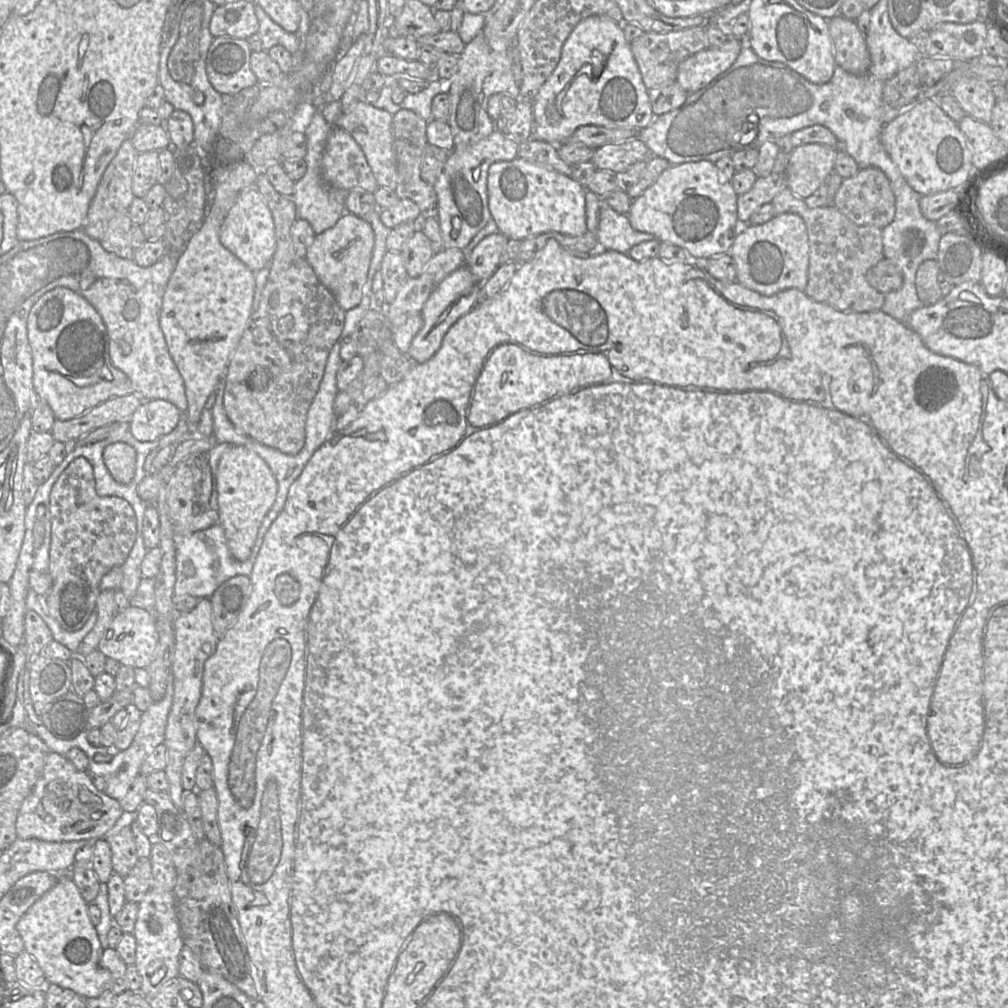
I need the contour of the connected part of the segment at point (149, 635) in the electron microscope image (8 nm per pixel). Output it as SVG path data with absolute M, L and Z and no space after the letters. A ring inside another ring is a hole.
M126 604L118 610L105 629L97 650L121 665L132 667L135 670L144 670L155 659L158 643L159 634L153 612Z

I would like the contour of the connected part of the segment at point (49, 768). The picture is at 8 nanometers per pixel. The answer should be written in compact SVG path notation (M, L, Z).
M50 752L42 775L22 802L15 828L19 839L96 841L103 839L124 813L119 800L96 788L88 771L77 769L65 755Z

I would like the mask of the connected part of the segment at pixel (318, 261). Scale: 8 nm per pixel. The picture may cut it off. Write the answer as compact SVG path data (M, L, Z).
M346 212L333 227L317 234L307 250L306 261L345 311L361 302L374 245L375 235L371 224L360 216Z

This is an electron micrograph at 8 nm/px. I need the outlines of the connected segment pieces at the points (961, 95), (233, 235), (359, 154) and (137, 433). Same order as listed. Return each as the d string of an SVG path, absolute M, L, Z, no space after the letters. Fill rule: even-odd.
M977 78L962 79L951 90L966 115L990 123L996 97L992 84Z
M255 187L239 194L221 225L219 239L252 272L265 273L276 251L275 227L272 213L263 195Z
M336 126L325 140L321 169L323 180L338 190L363 189L374 193L379 188L360 146L349 133Z
M144 400L128 420L129 430L138 441L155 441L177 426L181 411L166 400Z

